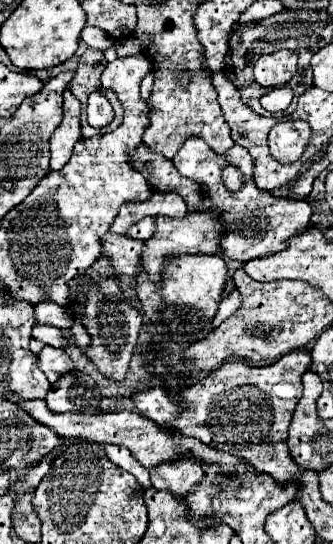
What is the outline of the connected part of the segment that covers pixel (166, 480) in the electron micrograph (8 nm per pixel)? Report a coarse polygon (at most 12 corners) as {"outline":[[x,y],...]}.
{"outline":[[168,463],[152,473],[156,489],[178,501],[204,479],[198,463]]}

